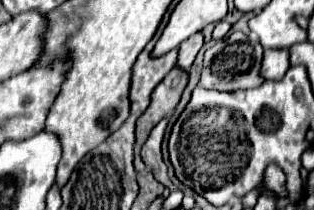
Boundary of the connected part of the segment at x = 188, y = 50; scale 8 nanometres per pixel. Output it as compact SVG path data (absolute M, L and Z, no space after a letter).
M202 33L192 35L190 39L186 39L180 47L178 47L178 59L176 59L176 67L180 67L182 71L188 71L190 65L194 63L196 53L202 47Z

